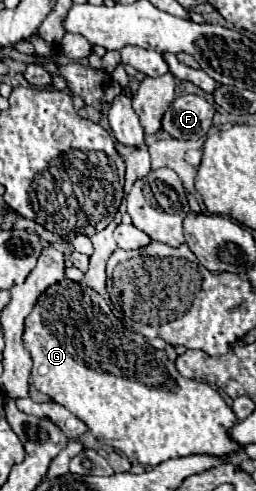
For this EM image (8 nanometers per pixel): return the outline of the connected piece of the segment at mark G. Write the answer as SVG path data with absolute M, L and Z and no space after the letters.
M64 278L42 292L26 318L24 346L34 360L34 386L76 414L100 442L124 454L132 450L142 466L158 466L164 460L188 454L226 456L240 452L238 444L228 438L228 428L236 422L236 414L222 396L206 382L180 376L166 352L154 350L144 336L126 330L94 288Z

